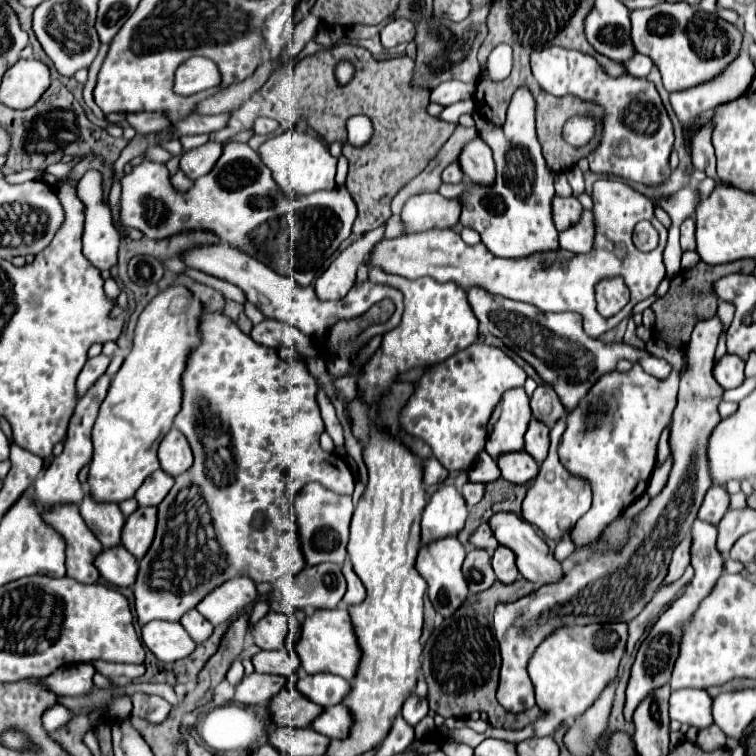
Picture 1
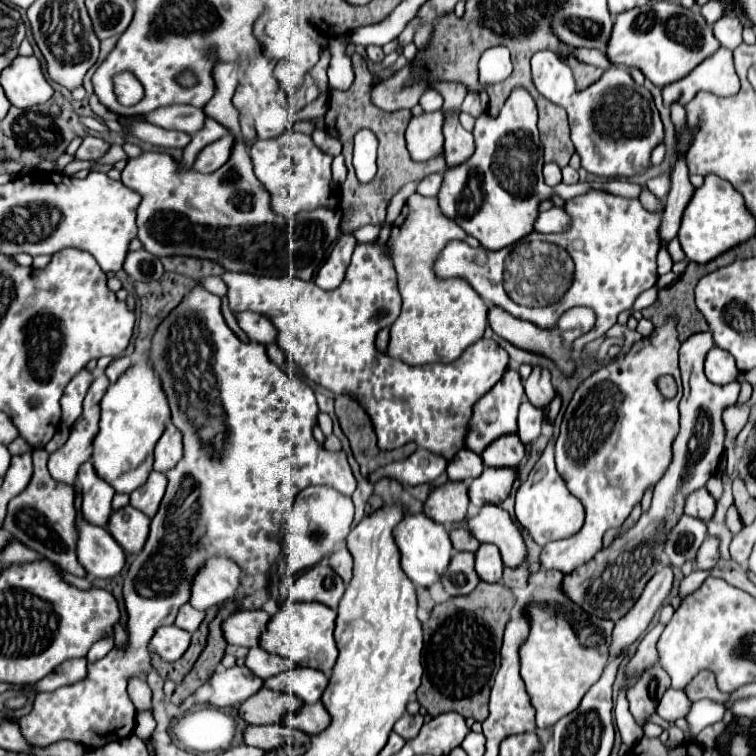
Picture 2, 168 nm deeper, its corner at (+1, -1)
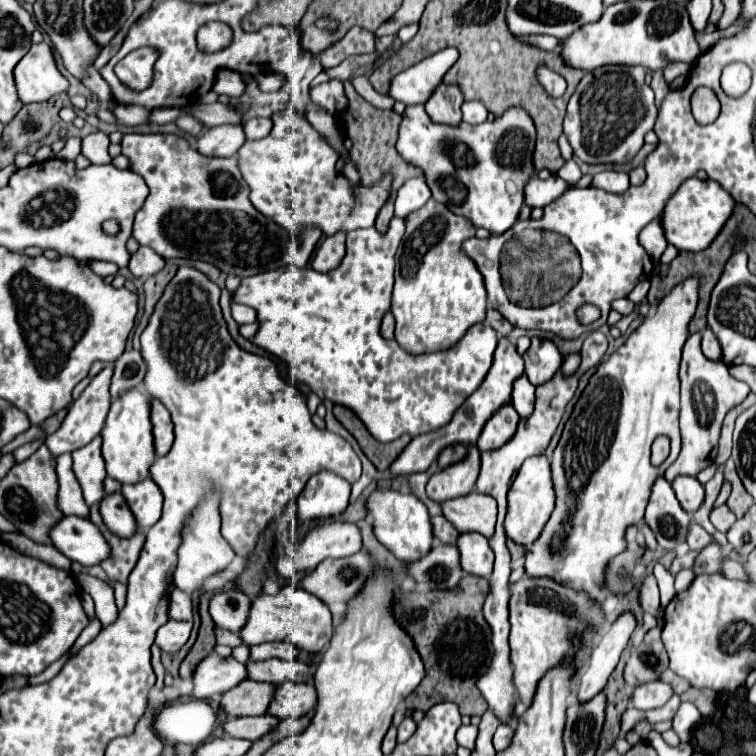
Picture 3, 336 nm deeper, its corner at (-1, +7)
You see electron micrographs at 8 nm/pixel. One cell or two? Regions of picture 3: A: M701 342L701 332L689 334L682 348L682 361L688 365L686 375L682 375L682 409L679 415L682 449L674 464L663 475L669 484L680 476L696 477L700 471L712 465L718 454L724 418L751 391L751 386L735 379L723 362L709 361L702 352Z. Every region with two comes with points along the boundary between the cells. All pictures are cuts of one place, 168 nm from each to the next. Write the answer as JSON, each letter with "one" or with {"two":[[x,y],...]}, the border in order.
{"A":"one"}

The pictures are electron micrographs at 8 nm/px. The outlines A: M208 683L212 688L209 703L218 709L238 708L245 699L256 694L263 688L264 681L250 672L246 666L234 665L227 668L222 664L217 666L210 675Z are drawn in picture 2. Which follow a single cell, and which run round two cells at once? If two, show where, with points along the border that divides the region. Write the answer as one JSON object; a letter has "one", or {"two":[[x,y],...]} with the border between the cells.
{"A":"one"}

